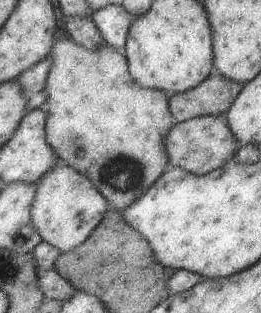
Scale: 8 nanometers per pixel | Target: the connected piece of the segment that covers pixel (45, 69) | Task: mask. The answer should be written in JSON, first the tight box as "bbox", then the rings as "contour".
{"bbox":[16,55,51,110],"contour":[[[51,55],[38,62],[34,66],[21,72],[16,78],[23,86],[27,98],[27,110],[38,109],[45,106],[47,102],[47,80],[51,69]]]}

